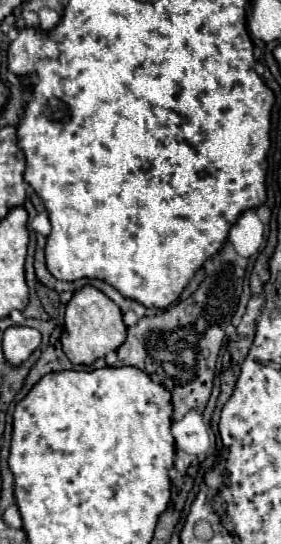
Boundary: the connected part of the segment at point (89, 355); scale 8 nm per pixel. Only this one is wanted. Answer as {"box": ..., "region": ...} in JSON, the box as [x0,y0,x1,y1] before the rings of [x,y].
{"box":[60,285,126,363],"region":[[[86,285],[76,291],[70,303],[66,305],[64,331],[60,341],[66,357],[72,363],[94,363],[96,359],[106,357],[110,351],[116,351],[126,341],[126,325],[122,321],[122,311],[102,291],[92,285]]]}

